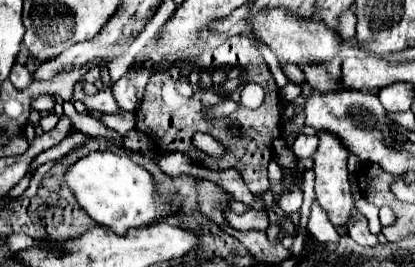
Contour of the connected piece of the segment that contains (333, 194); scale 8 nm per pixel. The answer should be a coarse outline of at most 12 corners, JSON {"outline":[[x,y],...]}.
{"outline":[[320,137],[312,157],[316,201],[334,227],[356,209],[346,169],[348,151]]}

